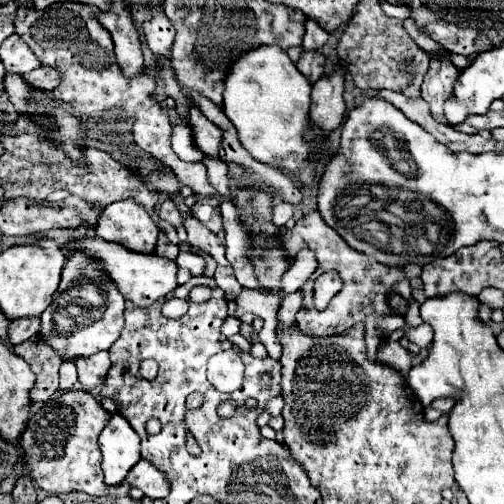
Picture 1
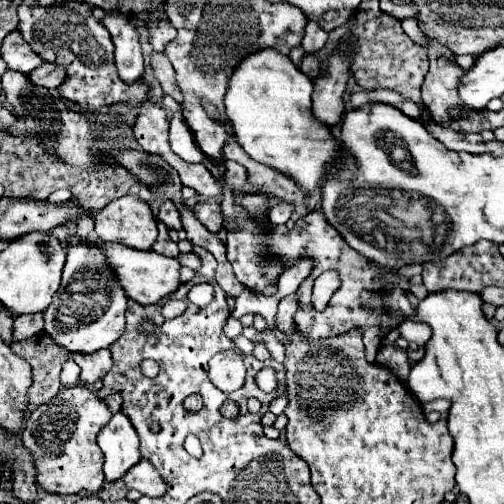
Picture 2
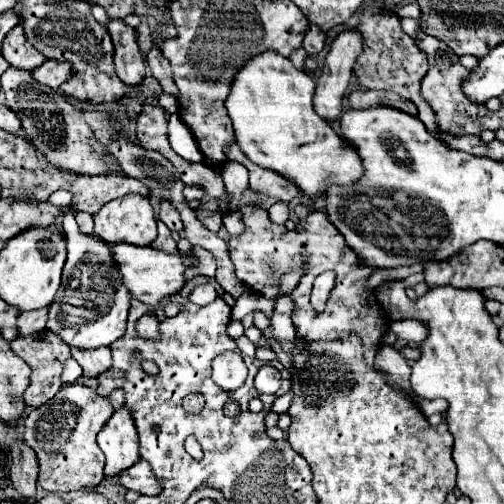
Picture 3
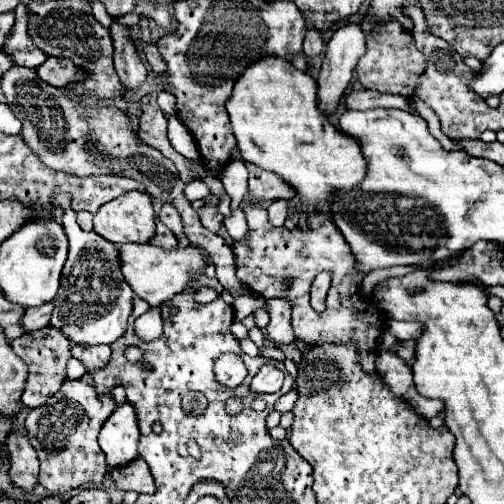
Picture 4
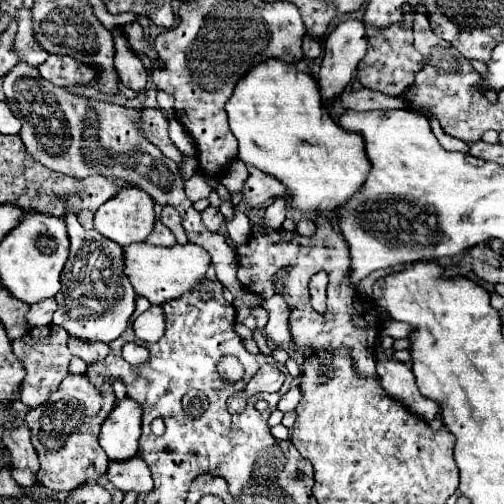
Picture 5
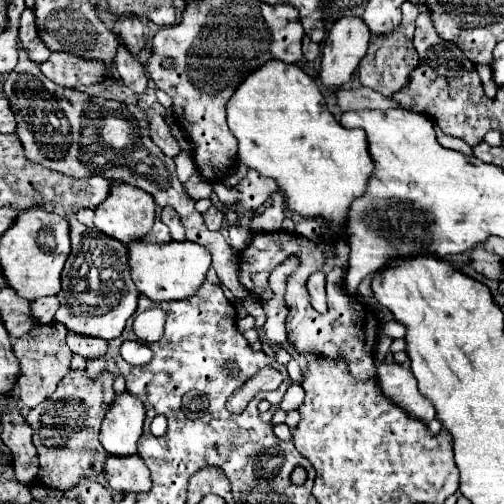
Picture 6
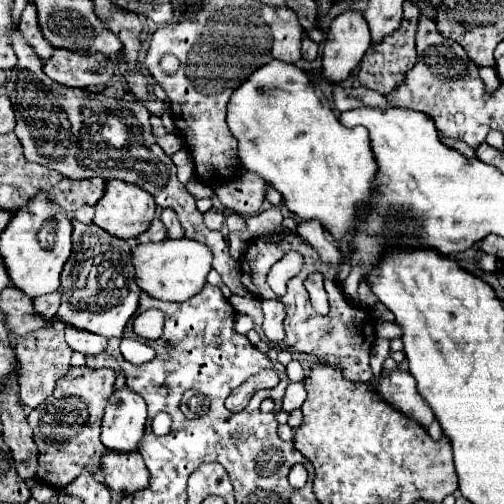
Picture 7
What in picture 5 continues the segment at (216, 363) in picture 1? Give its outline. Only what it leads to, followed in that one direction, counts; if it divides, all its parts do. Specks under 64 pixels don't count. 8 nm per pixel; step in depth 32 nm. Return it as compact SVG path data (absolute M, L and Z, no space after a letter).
M225 356L220 360L217 370L222 378L229 382L238 382L243 378L244 369L235 356Z

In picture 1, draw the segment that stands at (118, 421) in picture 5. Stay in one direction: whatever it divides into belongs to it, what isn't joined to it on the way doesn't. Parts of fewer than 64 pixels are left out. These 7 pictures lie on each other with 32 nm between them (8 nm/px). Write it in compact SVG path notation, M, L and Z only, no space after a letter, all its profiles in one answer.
M114 414L98 438L102 452L104 482L108 486L124 482L128 470L140 460L140 438L130 426L130 422Z

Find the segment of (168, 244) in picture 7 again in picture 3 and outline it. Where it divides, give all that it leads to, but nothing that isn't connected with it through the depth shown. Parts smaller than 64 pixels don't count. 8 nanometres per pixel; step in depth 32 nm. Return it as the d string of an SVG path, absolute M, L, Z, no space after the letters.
M114 244L114 256L116 256L116 264L120 268L122 280L124 284L128 284L128 290L132 292L132 296L136 296L138 300L144 300L150 306L160 304L162 300L166 300L168 296L180 292L180 288L184 288L186 284L186 276L184 270L190 268L192 264L198 264L196 254L190 252L176 252L176 254L166 254L158 248L152 246L134 246L134 244Z

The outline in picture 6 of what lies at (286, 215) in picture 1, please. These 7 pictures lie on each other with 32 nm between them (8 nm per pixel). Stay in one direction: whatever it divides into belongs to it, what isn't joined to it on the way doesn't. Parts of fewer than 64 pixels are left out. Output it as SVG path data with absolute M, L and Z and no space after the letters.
M276 192L271 195L272 204L260 212L254 214L250 218L250 232L280 232L282 220L284 220L284 196L281 192Z

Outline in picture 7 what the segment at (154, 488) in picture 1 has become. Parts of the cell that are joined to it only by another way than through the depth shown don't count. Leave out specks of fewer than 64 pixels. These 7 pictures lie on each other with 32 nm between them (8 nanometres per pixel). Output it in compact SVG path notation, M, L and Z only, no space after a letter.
M106 450L102 456L104 484L118 494L132 494L148 486L148 468L138 452L116 452Z

